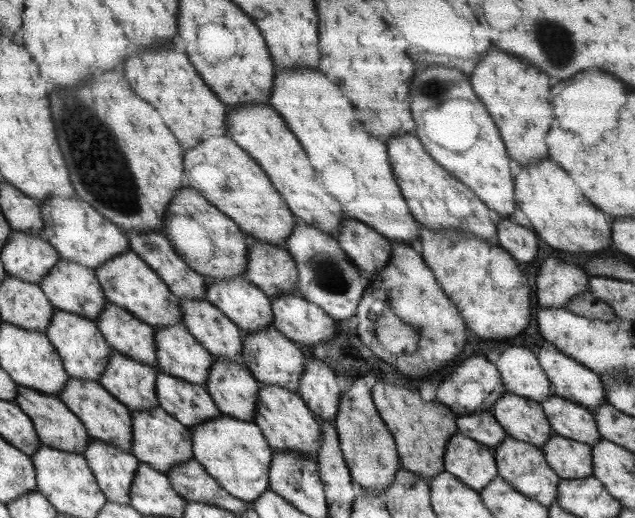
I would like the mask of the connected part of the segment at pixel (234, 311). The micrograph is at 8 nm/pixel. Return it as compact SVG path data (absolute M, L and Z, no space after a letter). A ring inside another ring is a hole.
M241 276L226 280L206 279L205 300L220 310L242 334L272 325L270 299Z

